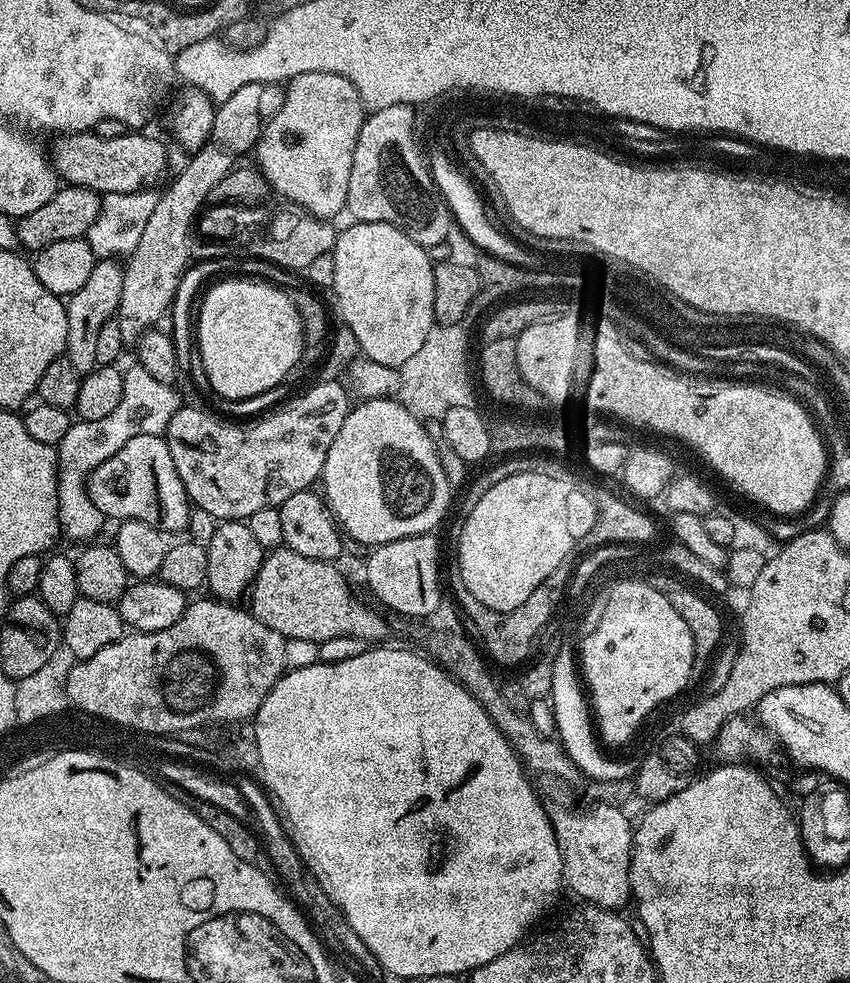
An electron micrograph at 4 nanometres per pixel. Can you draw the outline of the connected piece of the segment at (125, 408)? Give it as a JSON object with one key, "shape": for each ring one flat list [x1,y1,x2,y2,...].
{"shape":[[134,364,132,368,125,369,123,380,122,402,118,404,117,409,109,414,107,418,101,421,84,422,75,421,70,430,66,432,62,442,56,445,56,485,58,486,59,500,59,522,61,533,67,540,89,540,94,537,106,524,106,517,102,514,94,502,91,502,87,492,87,478,96,469,106,462,106,459,112,458,132,438,141,437,142,434,150,434,151,436,161,436,165,429,168,428,170,418,174,416,181,407,181,398,175,387,171,385,163,385,160,380,153,378,146,373,144,367]]}

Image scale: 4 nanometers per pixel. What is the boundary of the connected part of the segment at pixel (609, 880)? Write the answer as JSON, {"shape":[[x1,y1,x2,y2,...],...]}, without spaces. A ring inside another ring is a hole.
{"shape":[[551,778,541,779,539,783,539,795,562,850,567,891,581,896,584,904,592,904,596,908,623,909,623,904,632,900,630,862,633,821,628,821,627,814,612,804,592,804,589,808,578,808,570,802,572,796,567,792,567,783]]}

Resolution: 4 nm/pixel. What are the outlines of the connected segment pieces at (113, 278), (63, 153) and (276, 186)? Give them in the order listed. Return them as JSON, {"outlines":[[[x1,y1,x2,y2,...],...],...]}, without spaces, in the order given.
{"outlines":[[[99,259,94,270,90,270,90,278,86,278,82,290,67,297,64,355,67,356,70,366,74,366,74,370,78,370,81,374,92,372,98,366,94,354,94,346,98,343,98,330,102,330,102,326,106,326,106,322,119,313,123,276,121,265,115,259]],[[132,130,120,137,97,136,95,131,70,132,55,137,50,148,50,163,57,177,65,185,77,188,89,188,101,194,130,194,131,192,143,192,151,189,152,184,160,180,160,175,168,168,168,152,160,140,152,136,143,136,140,130]],[[303,72,287,81,284,104,266,120,260,139,255,144,255,167,265,177,269,189,285,196,289,205,302,208,317,218,333,218,345,211,350,186,350,166,354,162,354,146,364,125,366,109,354,82,342,74]]]}

